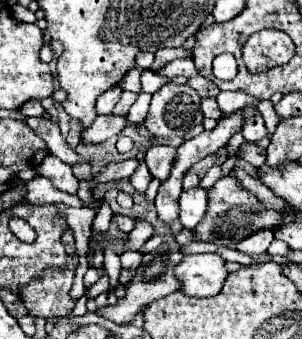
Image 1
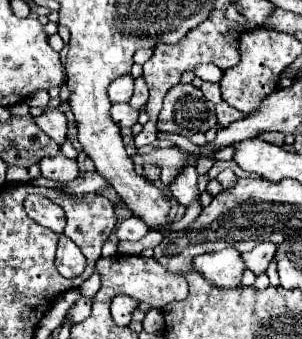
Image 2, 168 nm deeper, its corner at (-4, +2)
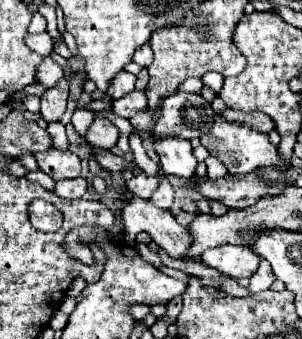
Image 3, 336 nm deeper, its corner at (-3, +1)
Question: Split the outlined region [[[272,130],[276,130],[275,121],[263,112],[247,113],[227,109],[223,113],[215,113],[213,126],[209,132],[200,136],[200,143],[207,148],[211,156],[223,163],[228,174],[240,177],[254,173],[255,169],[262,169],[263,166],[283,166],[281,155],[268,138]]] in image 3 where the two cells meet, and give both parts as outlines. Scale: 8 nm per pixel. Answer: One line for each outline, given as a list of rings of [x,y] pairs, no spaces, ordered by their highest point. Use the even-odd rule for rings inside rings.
[[[227,109],[223,111],[223,116],[228,122],[238,121],[240,125],[250,126],[251,129],[258,130],[262,134],[272,133],[272,130],[276,130],[275,121],[267,114],[260,111],[254,111],[254,113],[247,113],[243,111],[236,111]]]
[[[215,113],[213,126],[209,132],[200,136],[200,143],[207,148],[209,154],[220,160],[227,168],[228,174],[240,177],[254,173],[263,166],[283,166],[284,161],[278,154],[276,146],[271,144],[268,134],[262,134],[250,126],[240,125],[238,121],[228,122],[223,113]]]

